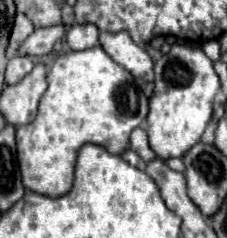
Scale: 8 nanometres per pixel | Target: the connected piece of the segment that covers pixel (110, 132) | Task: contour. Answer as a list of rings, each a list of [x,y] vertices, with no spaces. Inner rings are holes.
[[[100,45],[84,51],[60,53],[50,65],[46,81],[48,81],[48,89],[40,99],[36,119],[16,129],[18,167],[20,167],[22,183],[26,189],[48,195],[48,197],[60,197],[60,195],[66,195],[72,187],[78,149],[84,143],[96,143],[96,145],[108,147],[108,151],[112,151],[114,155],[124,153],[128,147],[132,129],[142,125],[142,121],[148,115],[148,99],[142,93],[142,89],[136,85],[134,77],[124,67],[114,63]]]

